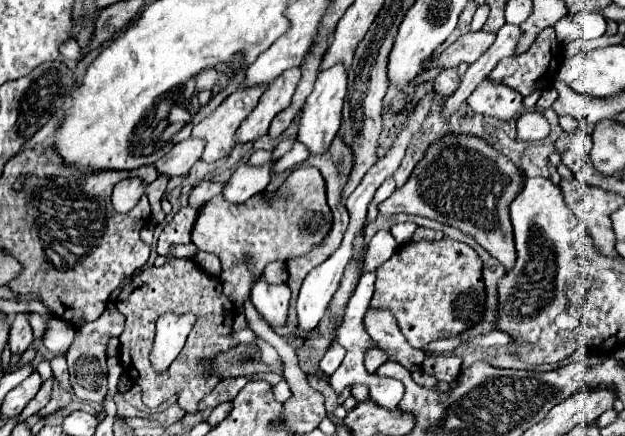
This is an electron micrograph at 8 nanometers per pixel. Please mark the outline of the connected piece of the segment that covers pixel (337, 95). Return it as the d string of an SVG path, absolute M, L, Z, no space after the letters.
M335 64L327 70L321 70L317 74L313 92L309 94L303 112L301 112L301 122L299 122L299 132L297 140L303 142L311 154L325 152L335 138L339 126L341 126L341 108L343 108L343 98L347 94L347 68L343 64Z

